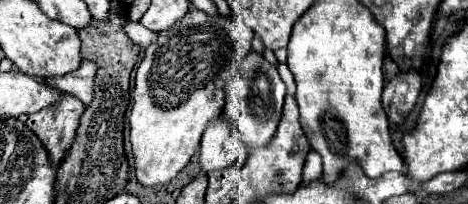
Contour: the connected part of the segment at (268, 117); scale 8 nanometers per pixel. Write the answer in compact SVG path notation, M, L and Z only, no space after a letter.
M251 51L251 57L241 59L241 73L233 77L231 83L227 83L225 93L227 93L227 103L223 115L233 123L233 127L237 127L241 143L245 143L247 149L267 147L269 139L277 131L285 99L285 85L277 69L271 63L267 63L261 55Z

